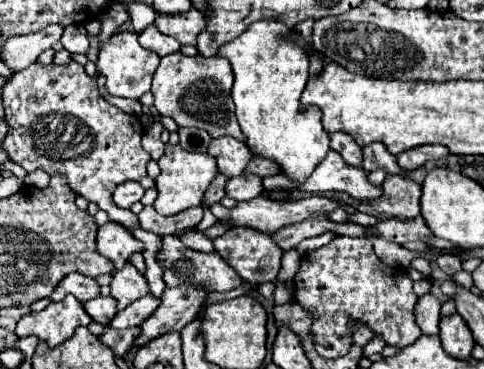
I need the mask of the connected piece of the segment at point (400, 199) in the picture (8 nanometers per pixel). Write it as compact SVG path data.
M388 174L384 180L384 194L378 200L372 200L376 212L386 212L402 220L420 216L420 184L402 174Z

